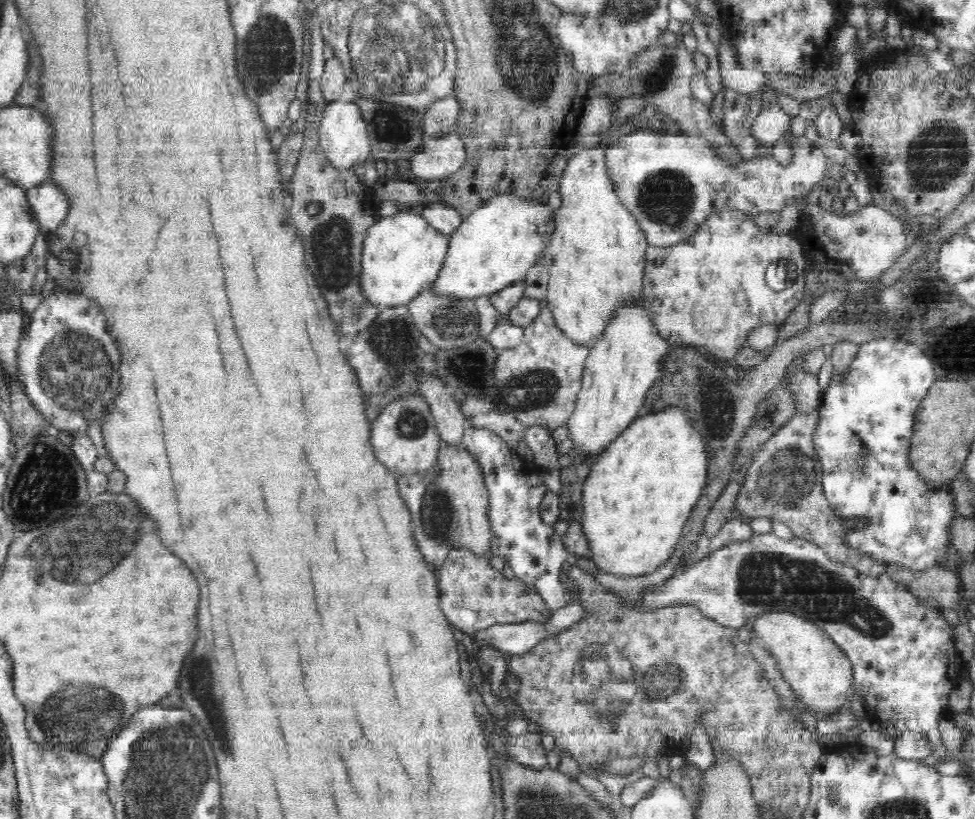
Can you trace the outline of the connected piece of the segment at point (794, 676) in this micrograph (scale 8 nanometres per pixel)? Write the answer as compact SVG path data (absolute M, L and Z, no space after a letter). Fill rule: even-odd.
M774 611L762 614L754 622L752 634L775 658L796 698L802 698L800 702L804 702L804 706L808 706L812 713L836 714L840 708L844 708L848 702L846 692L852 684L853 664L820 627L791 612Z

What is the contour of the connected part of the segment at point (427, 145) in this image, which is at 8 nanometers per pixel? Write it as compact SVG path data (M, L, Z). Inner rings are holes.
M455 131L432 138L424 138L416 154L410 159L411 178L425 181L444 179L465 163L465 141Z

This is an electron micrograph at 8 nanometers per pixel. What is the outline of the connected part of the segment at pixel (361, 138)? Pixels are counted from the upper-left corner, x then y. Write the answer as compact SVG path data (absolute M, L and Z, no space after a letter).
M332 100L325 104L320 120L319 145L327 161L340 170L351 170L358 164L366 164L371 156L370 137L361 109L353 101Z

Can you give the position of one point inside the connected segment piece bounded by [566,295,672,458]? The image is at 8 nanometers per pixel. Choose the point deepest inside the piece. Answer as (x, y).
(630, 355)

